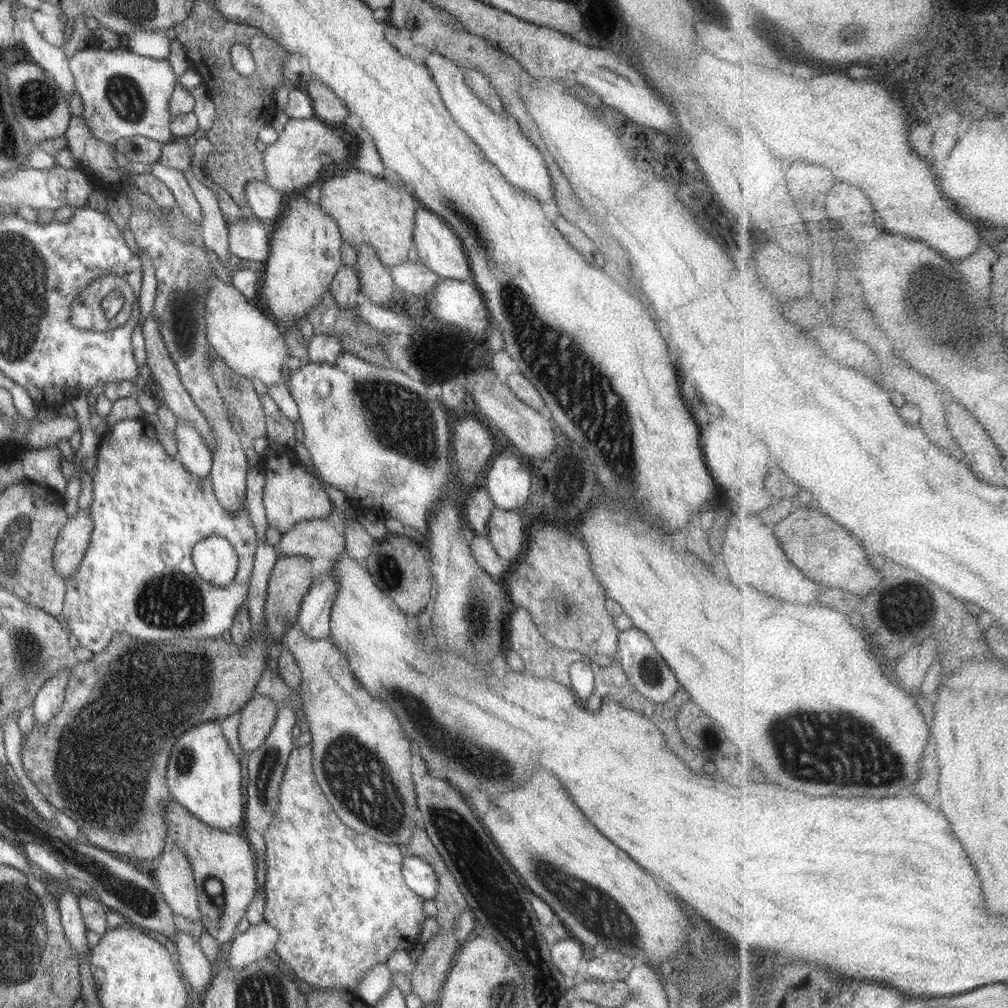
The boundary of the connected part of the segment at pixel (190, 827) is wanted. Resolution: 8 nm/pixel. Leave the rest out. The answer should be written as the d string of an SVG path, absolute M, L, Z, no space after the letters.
M176 800L166 802L164 819L168 823L168 840L174 841L184 851L192 865L198 909L205 932L212 935L220 945L229 945L236 938L240 920L246 917L246 911L258 888L256 854L245 831L241 827L230 830L212 828Z

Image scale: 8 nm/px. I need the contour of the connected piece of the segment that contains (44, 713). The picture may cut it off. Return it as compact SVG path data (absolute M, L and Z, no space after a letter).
M62 669L58 675L52 675L50 679L46 679L40 685L40 690L31 705L34 707L36 723L44 725L48 719L52 719L52 715L63 704L65 700L65 688L67 687L70 673L70 669L68 671Z

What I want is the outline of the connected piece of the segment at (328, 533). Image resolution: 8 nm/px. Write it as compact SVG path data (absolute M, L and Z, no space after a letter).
M334 510L325 519L310 519L296 523L282 534L278 548L283 556L324 556L338 559L345 550L343 515Z

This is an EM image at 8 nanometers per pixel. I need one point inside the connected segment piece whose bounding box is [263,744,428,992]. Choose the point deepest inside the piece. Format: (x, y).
(338, 900)

